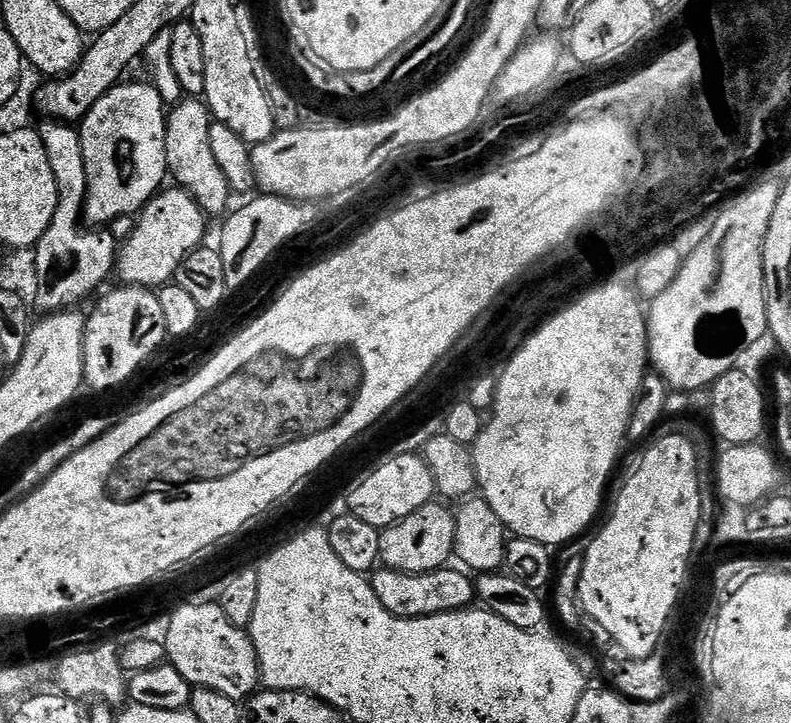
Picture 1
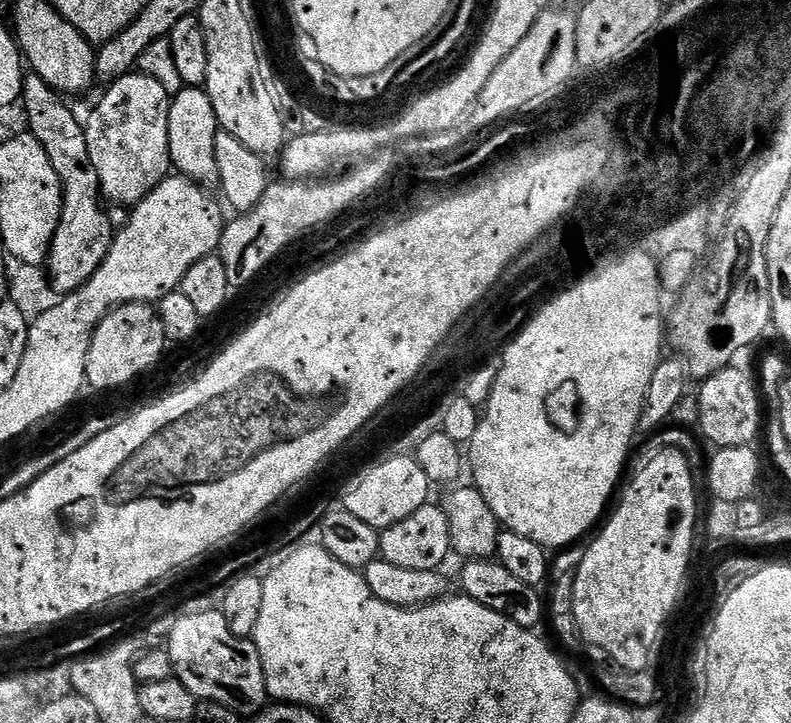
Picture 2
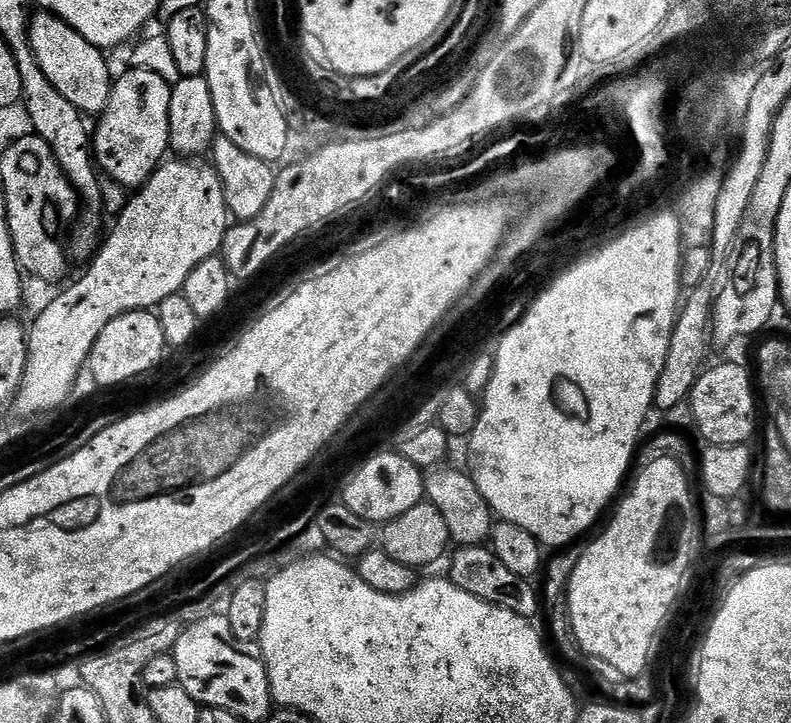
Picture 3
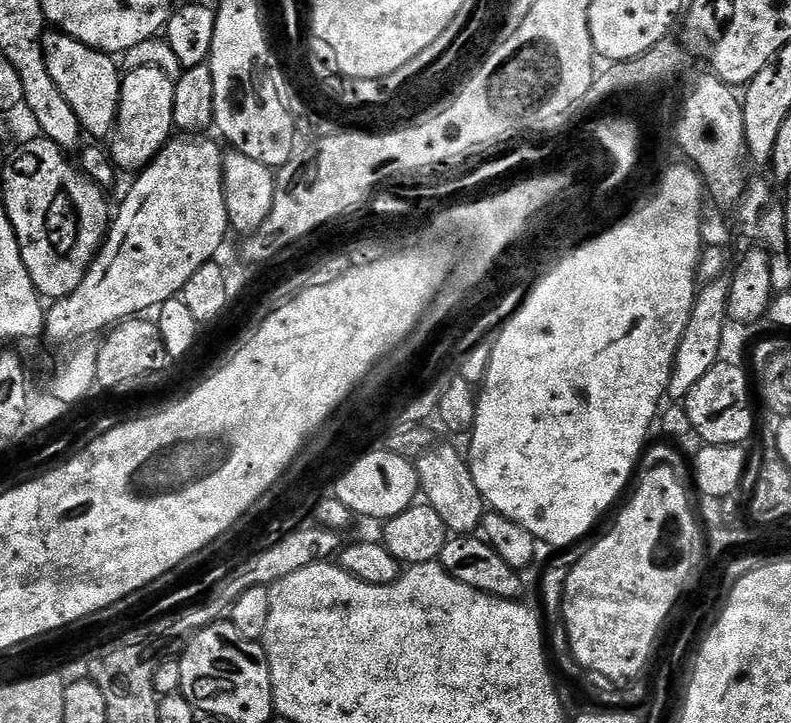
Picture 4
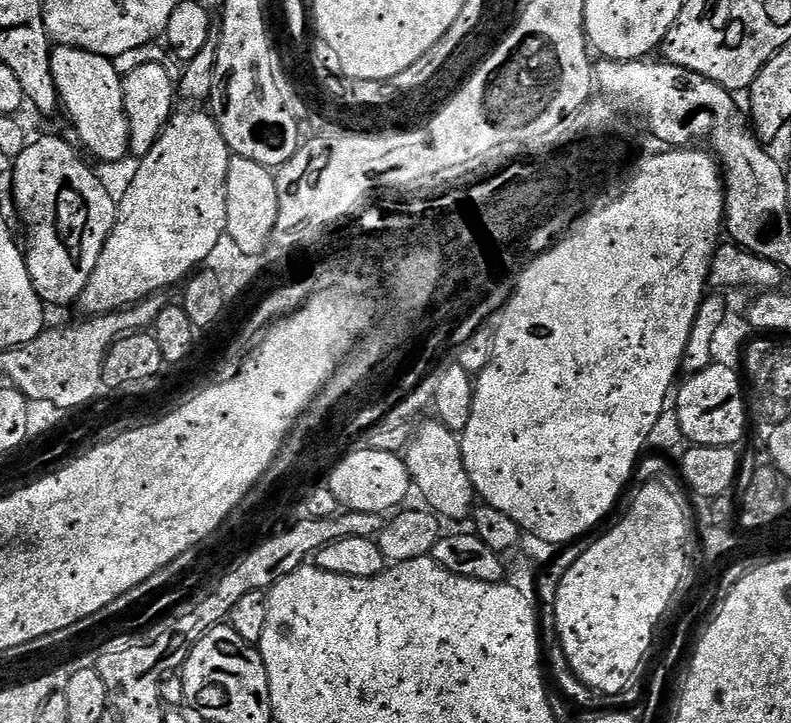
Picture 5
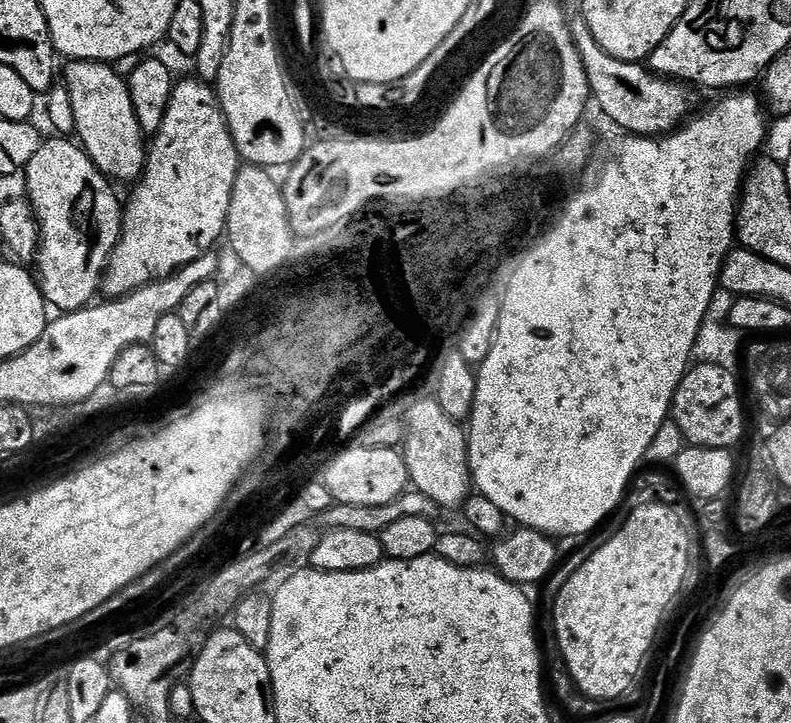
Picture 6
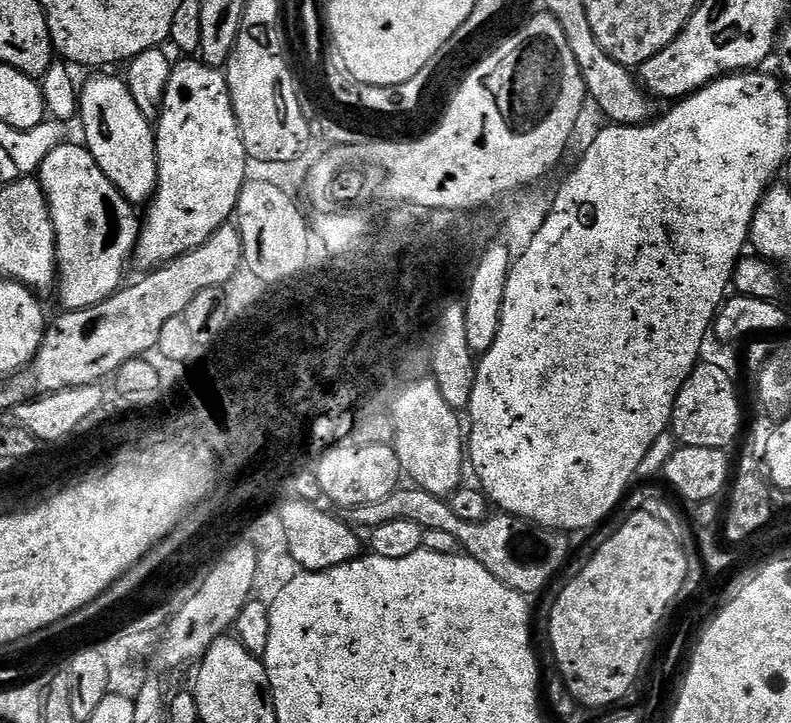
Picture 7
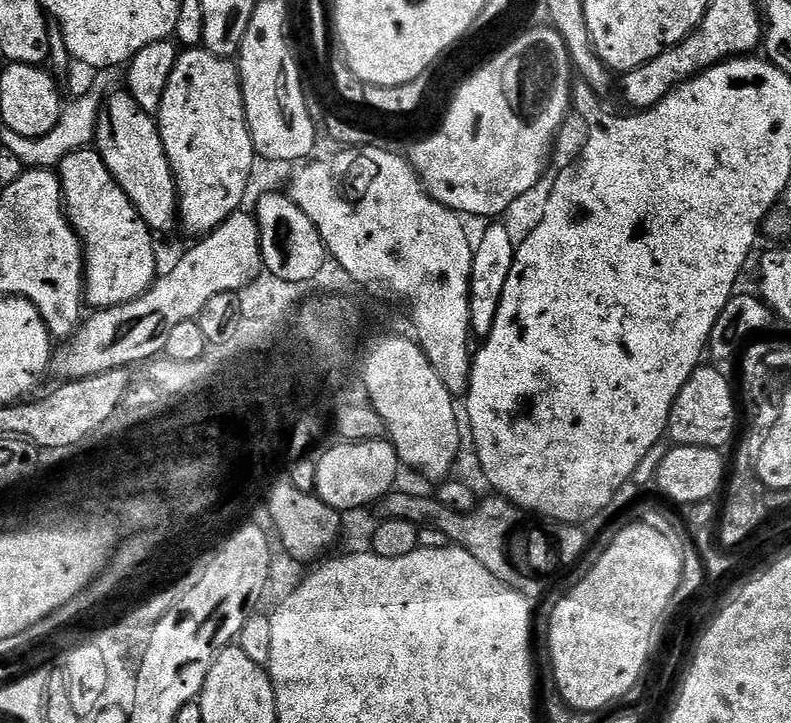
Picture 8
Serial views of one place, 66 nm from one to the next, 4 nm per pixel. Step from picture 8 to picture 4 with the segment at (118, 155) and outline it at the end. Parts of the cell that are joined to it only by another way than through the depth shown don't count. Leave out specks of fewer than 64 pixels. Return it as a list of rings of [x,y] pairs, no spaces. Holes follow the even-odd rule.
[[[59,30],[44,33],[44,57],[46,70],[54,78],[54,86],[62,90],[62,98],[70,102],[70,110],[78,114],[78,122],[85,133],[92,136],[111,137],[116,126],[116,115],[120,105],[121,69],[111,55],[86,46]]]

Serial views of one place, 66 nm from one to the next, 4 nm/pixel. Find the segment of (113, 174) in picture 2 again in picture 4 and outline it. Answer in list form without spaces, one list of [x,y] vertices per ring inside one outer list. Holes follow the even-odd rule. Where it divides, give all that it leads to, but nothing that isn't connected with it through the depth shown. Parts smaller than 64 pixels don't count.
[[[160,69],[125,71],[120,81],[120,105],[110,137],[110,157],[117,169],[139,173],[174,136],[175,83]]]

